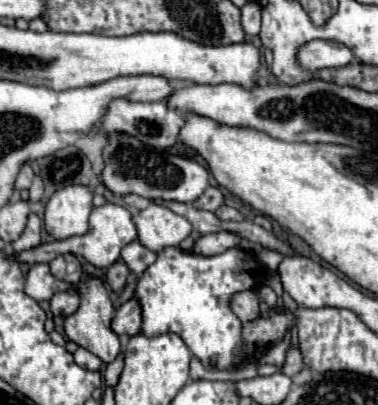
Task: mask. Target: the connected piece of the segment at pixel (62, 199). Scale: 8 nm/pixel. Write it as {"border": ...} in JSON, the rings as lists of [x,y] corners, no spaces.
{"border":[[[65,186],[45,206],[45,228],[57,240],[85,234],[89,230],[91,210],[93,192],[89,186]]]}

